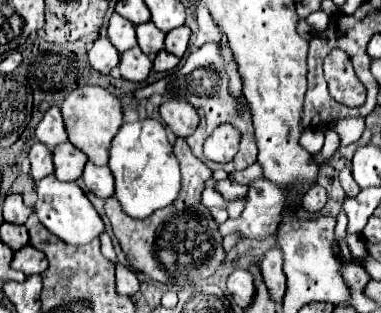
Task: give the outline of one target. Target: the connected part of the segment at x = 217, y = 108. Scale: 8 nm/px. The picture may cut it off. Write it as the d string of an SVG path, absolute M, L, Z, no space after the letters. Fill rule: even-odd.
M204 44L200 46L198 50L192 50L186 58L186 62L176 70L176 98L180 100L186 100L190 102L196 112L200 114L202 122L198 124L196 132L190 134L186 138L188 146L192 148L192 154L196 158L200 158L202 162L208 164L208 168L212 170L226 170L228 174L230 172L236 172L236 170L244 170L246 166L254 164L256 162L256 154L258 154L258 148L256 148L256 142L254 142L254 130L252 130L252 120L250 120L250 112L246 108L244 116L236 116L236 110L234 110L234 102L228 94L228 78L224 74L224 62L222 62L222 56L220 56L220 50L218 50L218 44ZM222 124L232 124L238 132L240 132L240 152L234 156L232 162L228 164L216 164L216 162L210 162L206 160L206 156L202 154L202 144L204 140Z

